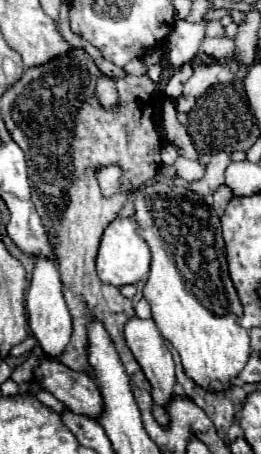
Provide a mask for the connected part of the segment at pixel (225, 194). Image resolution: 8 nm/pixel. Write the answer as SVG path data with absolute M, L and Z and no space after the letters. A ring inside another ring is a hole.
M222 185L222 187L214 193L212 207L216 209L218 215L224 213L224 209L226 209L226 205L228 205L228 201L230 201L232 197L234 197L234 195L232 195L232 191L230 191L226 185Z

